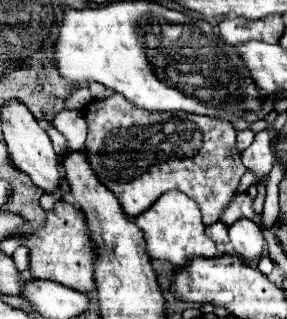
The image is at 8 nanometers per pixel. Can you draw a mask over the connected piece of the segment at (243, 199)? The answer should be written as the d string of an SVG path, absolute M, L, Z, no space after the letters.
M237 194L225 208L225 212L221 212L221 222L227 226L231 224L235 218L253 218L257 224L261 224L261 216L257 216L253 212L253 206L251 206L253 198L249 194Z

